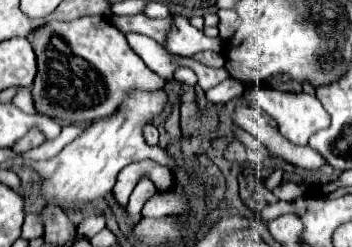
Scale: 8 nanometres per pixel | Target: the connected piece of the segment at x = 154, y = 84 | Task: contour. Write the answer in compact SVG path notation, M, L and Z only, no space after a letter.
M83 16L75 20L51 20L29 32L27 40L37 54L37 78L33 82L33 100L41 114L63 118L69 122L93 122L111 116L121 102L135 90L159 90L165 80L157 76L145 62L129 48L123 32L119 32L105 16Z

